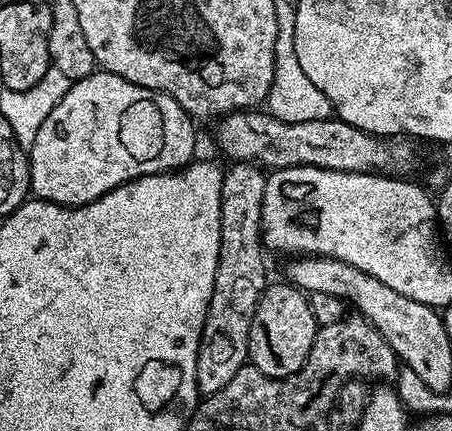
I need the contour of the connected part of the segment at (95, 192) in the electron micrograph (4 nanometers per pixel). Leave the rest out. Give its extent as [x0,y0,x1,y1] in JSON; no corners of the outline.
[27,70,197,208]

